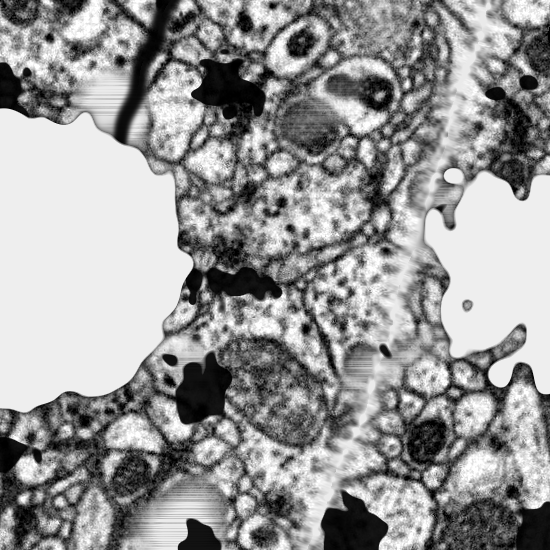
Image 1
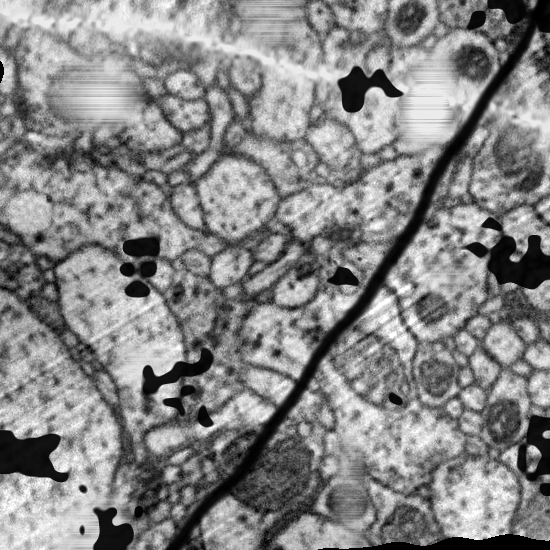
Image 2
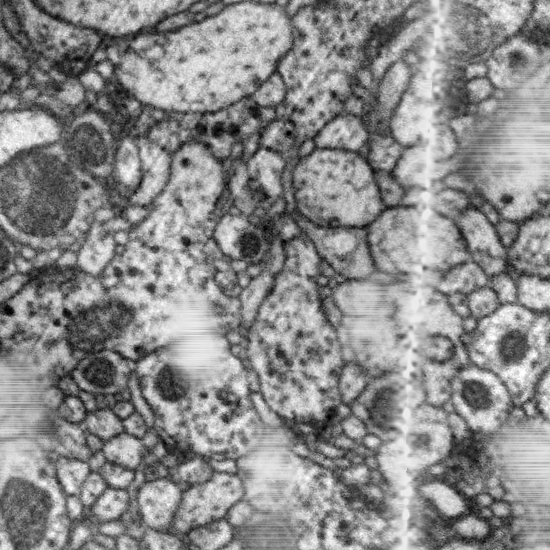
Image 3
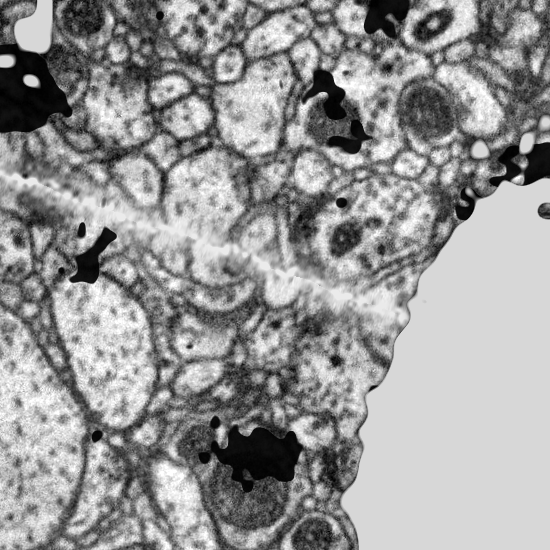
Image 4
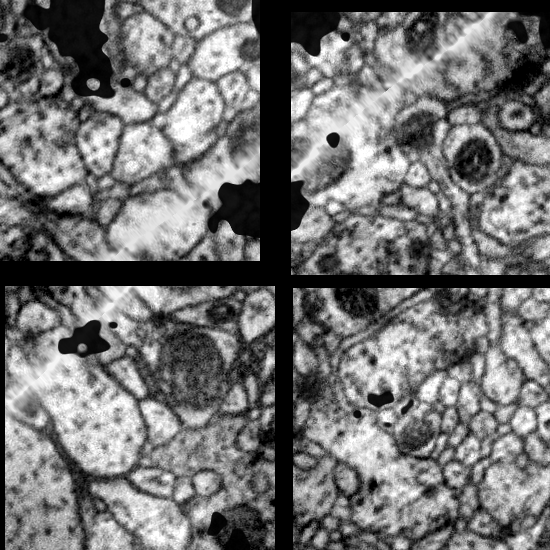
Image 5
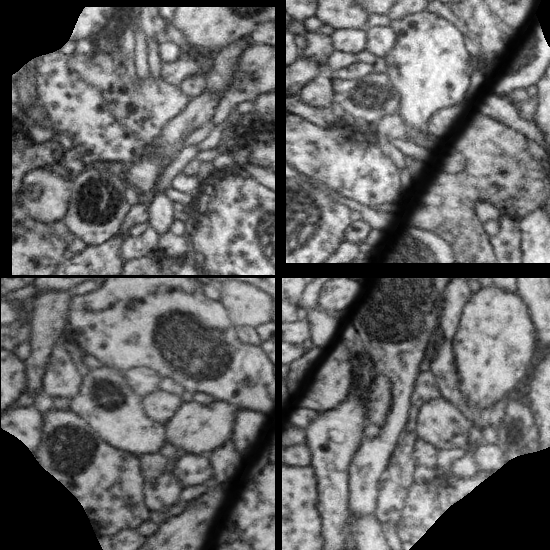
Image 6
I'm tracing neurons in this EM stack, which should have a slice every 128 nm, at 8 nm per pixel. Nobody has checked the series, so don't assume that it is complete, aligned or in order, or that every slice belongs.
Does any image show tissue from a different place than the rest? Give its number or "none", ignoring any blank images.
none

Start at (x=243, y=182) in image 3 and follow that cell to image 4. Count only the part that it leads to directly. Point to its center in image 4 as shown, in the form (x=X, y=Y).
(x=224, y=301)

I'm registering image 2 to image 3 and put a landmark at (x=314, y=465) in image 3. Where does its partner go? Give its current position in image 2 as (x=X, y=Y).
(x=488, y=148)

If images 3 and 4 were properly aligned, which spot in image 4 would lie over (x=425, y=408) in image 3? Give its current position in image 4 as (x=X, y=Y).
(x=437, y=79)

